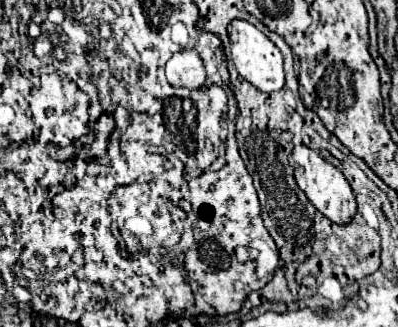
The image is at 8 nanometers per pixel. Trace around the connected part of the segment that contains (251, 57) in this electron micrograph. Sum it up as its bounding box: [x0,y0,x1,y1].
[229,20,285,92]

